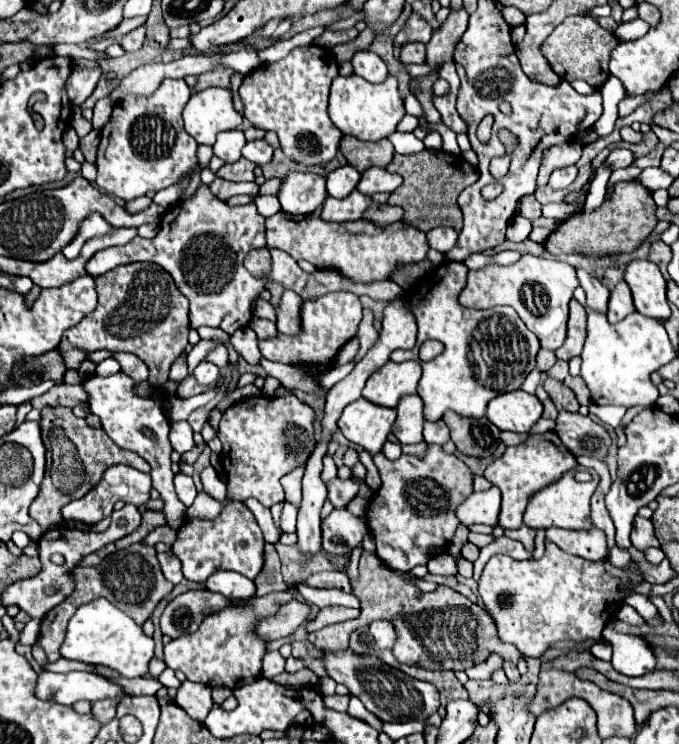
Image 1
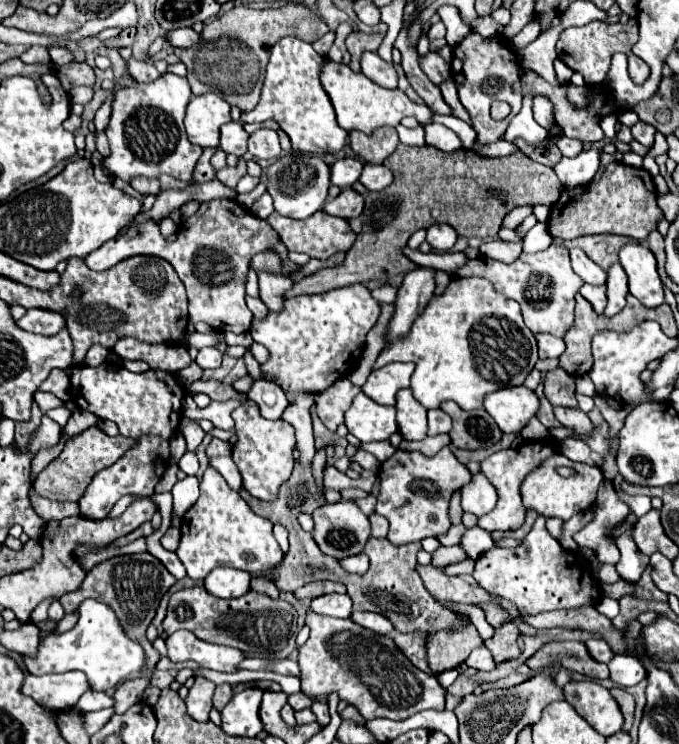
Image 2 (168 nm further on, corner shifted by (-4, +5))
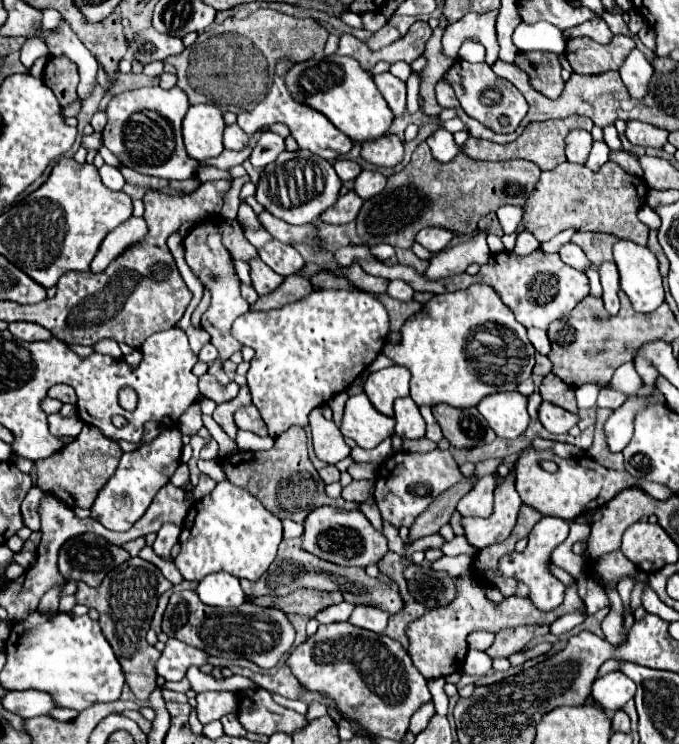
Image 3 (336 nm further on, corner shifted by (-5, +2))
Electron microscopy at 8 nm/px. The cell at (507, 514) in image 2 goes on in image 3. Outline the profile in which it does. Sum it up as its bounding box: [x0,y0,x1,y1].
[461,470,523,550]

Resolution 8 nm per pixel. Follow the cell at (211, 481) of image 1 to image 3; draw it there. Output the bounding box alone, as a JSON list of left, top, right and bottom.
[175,482,281,580]

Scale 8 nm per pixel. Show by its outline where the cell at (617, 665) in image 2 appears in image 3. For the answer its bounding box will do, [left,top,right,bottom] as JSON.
[591,670,637,712]

